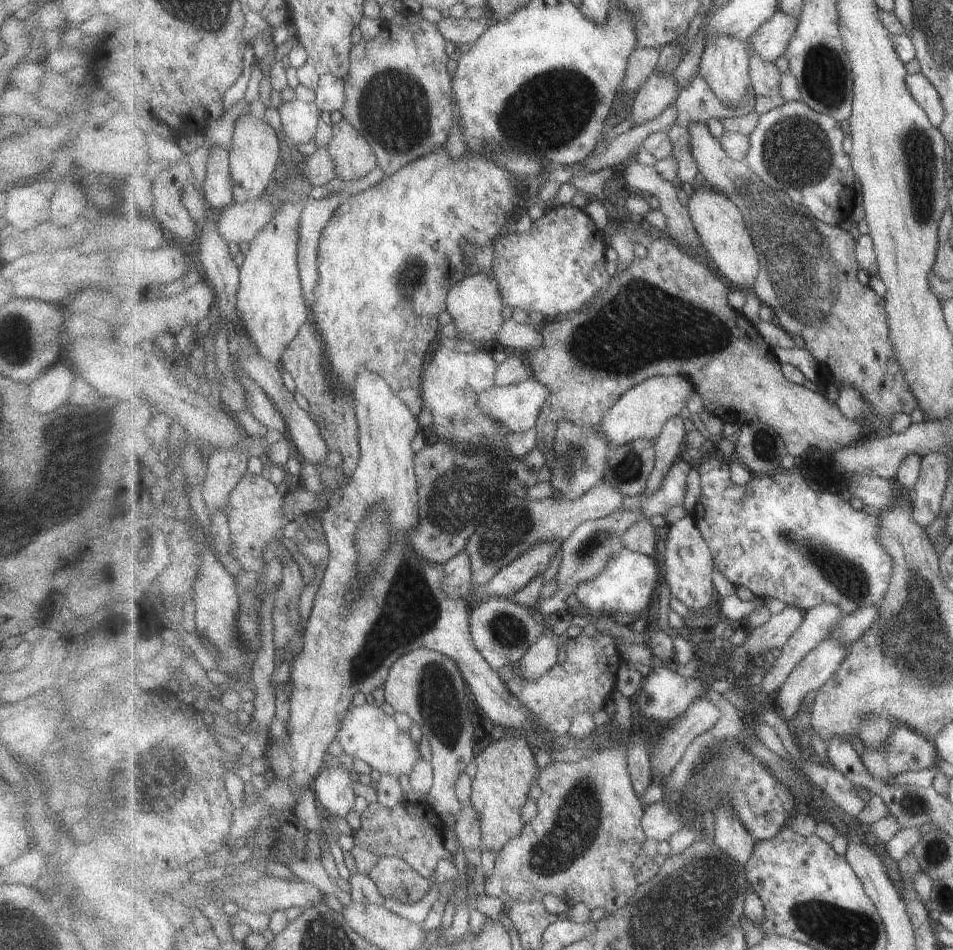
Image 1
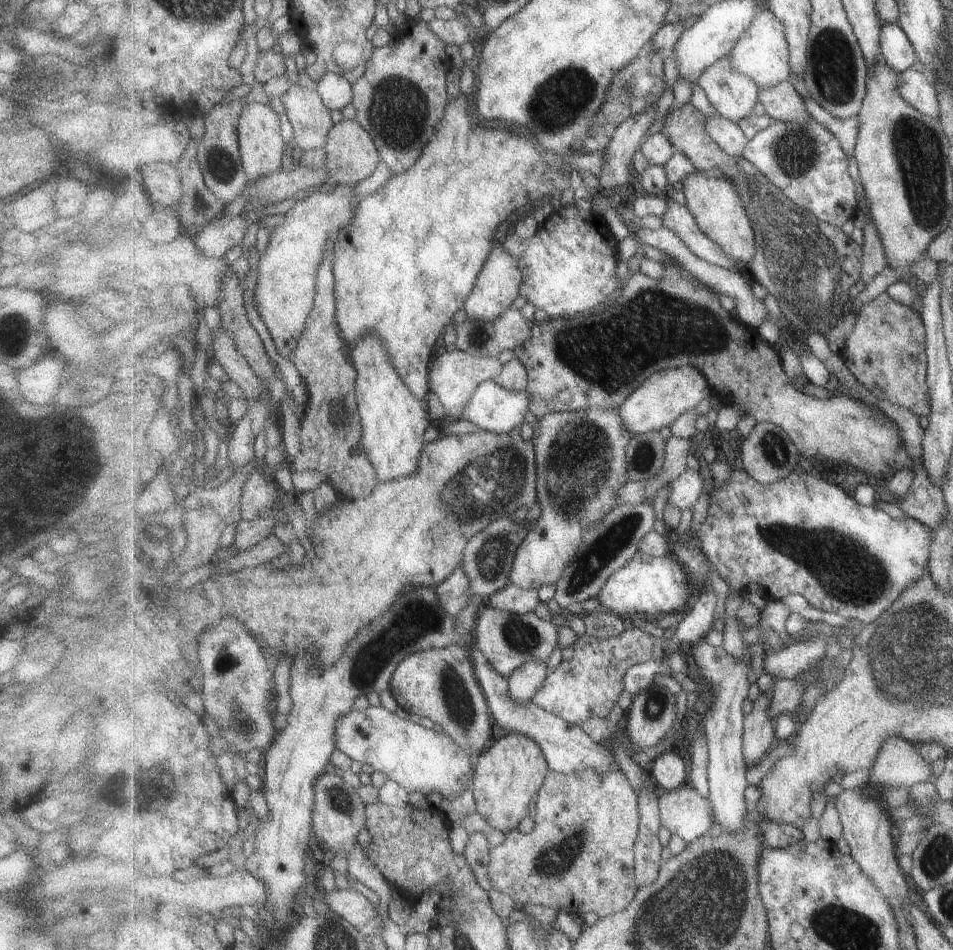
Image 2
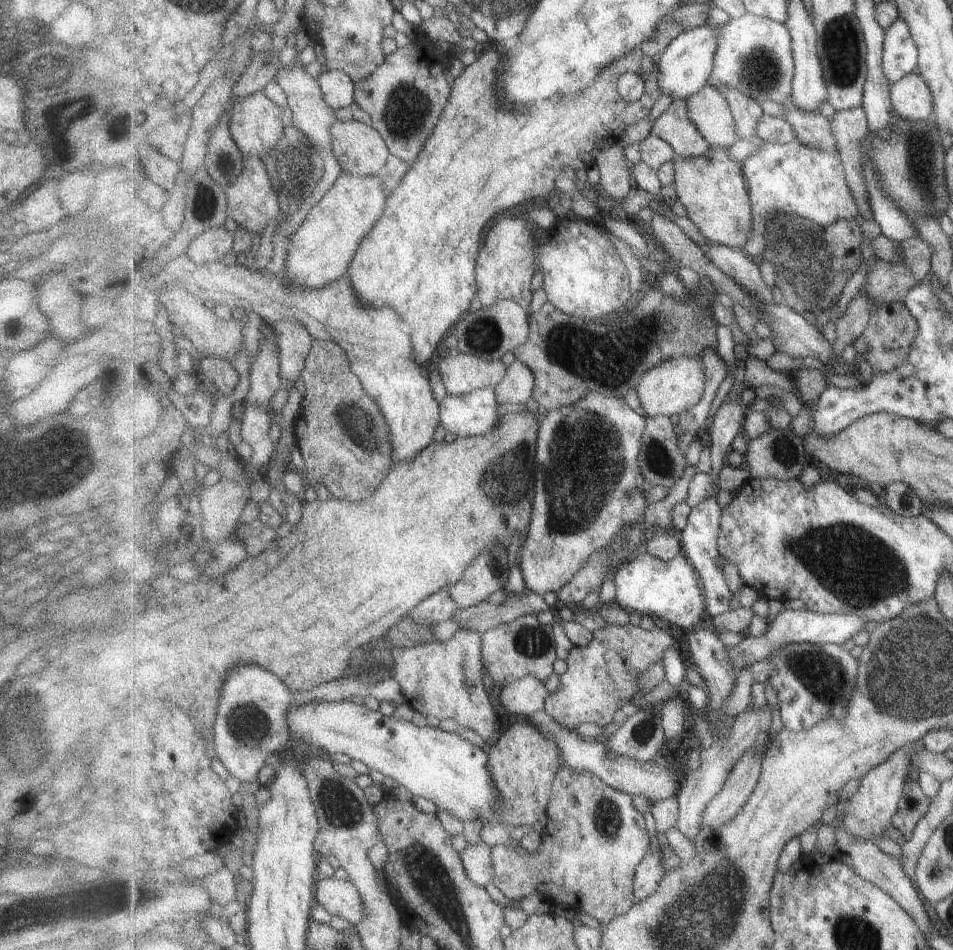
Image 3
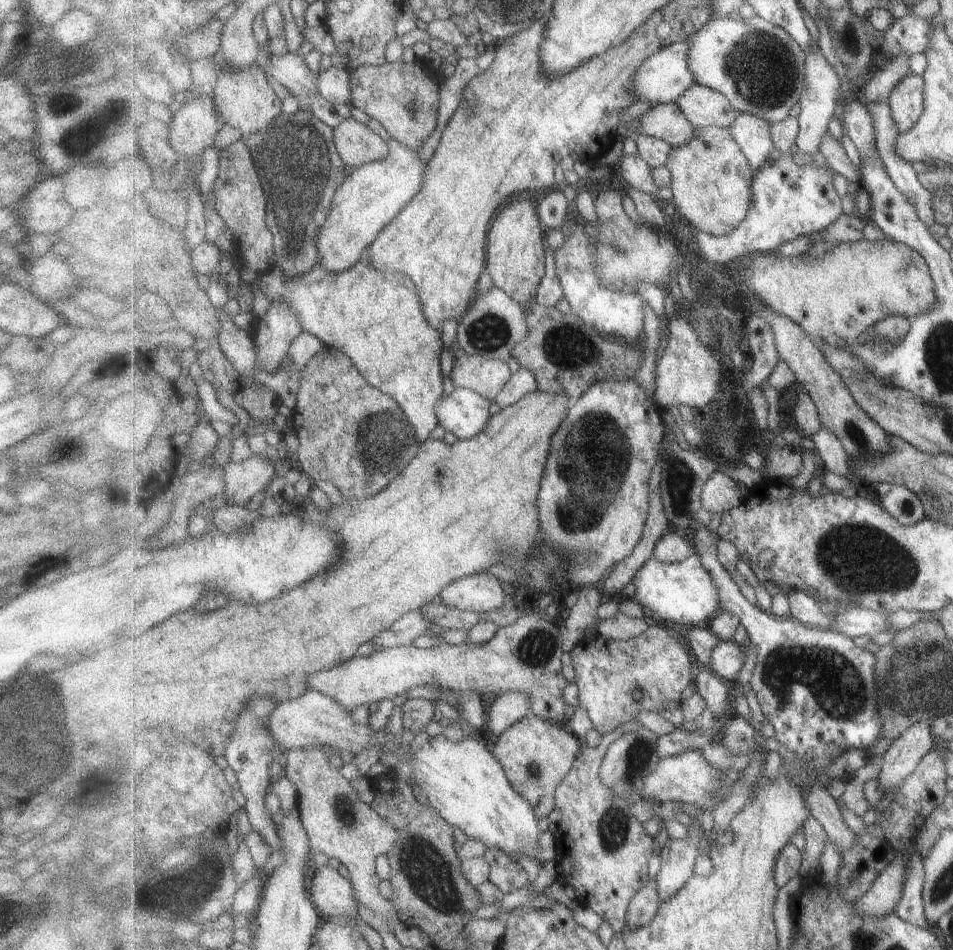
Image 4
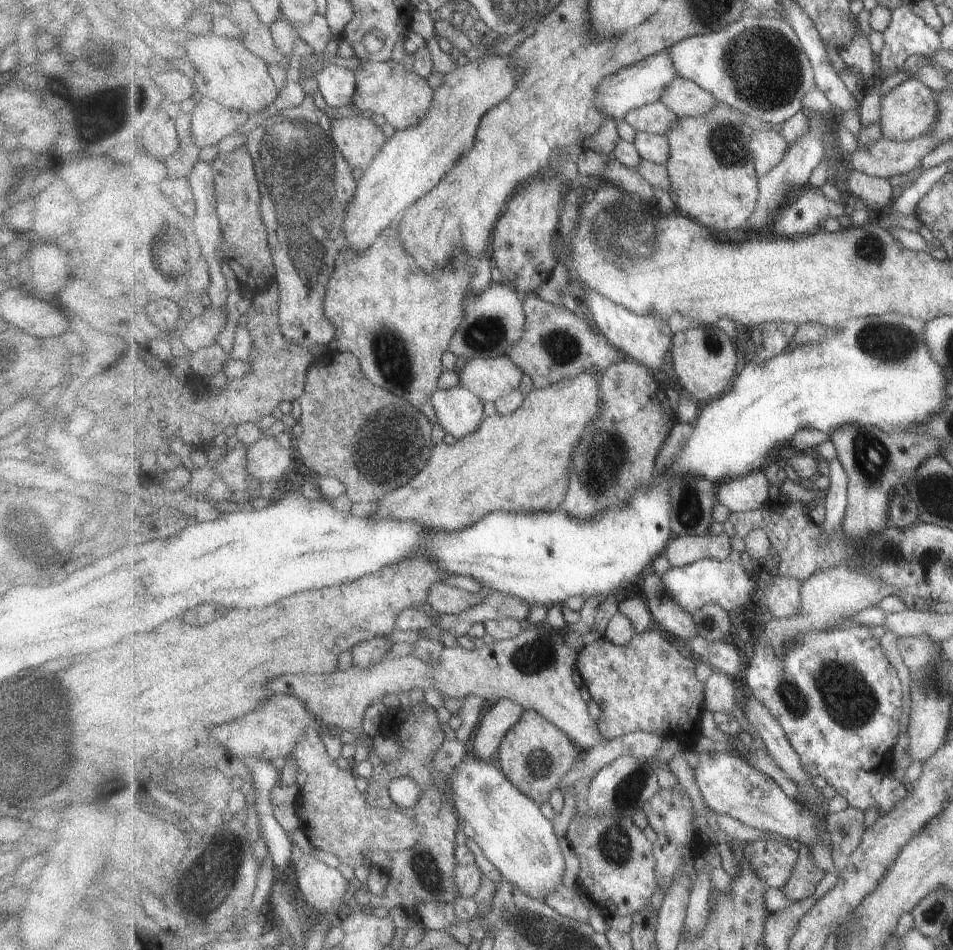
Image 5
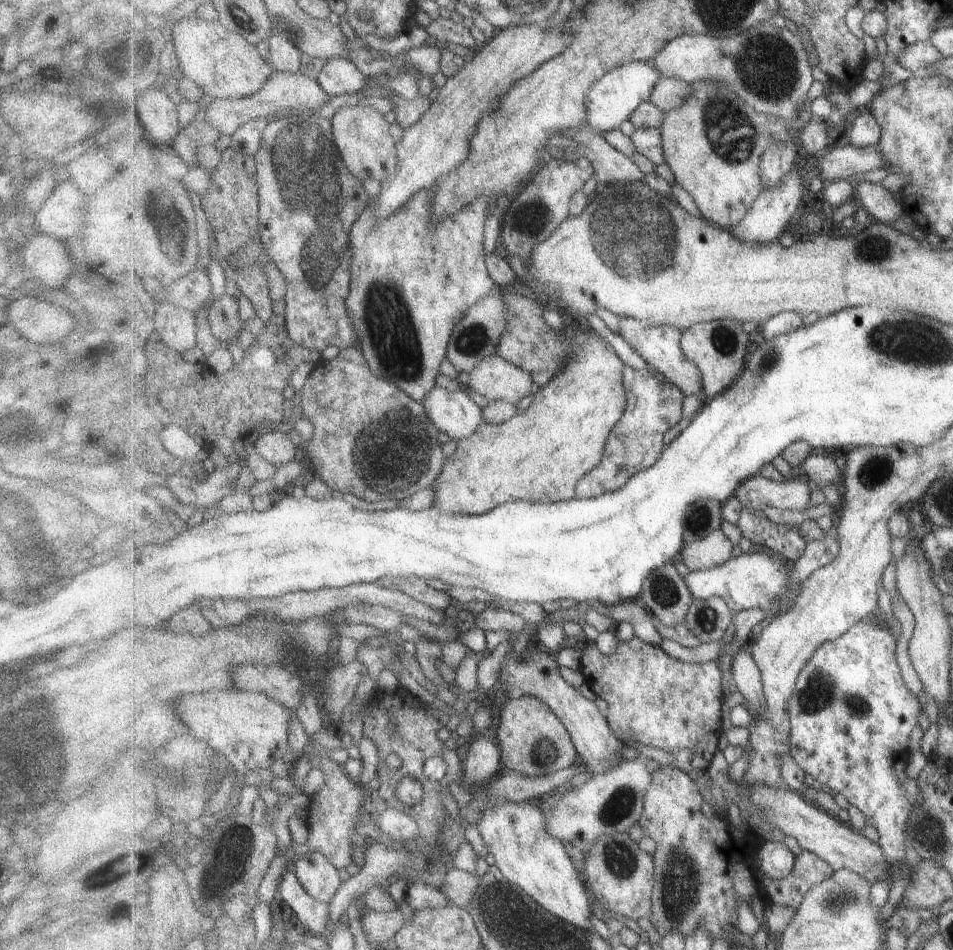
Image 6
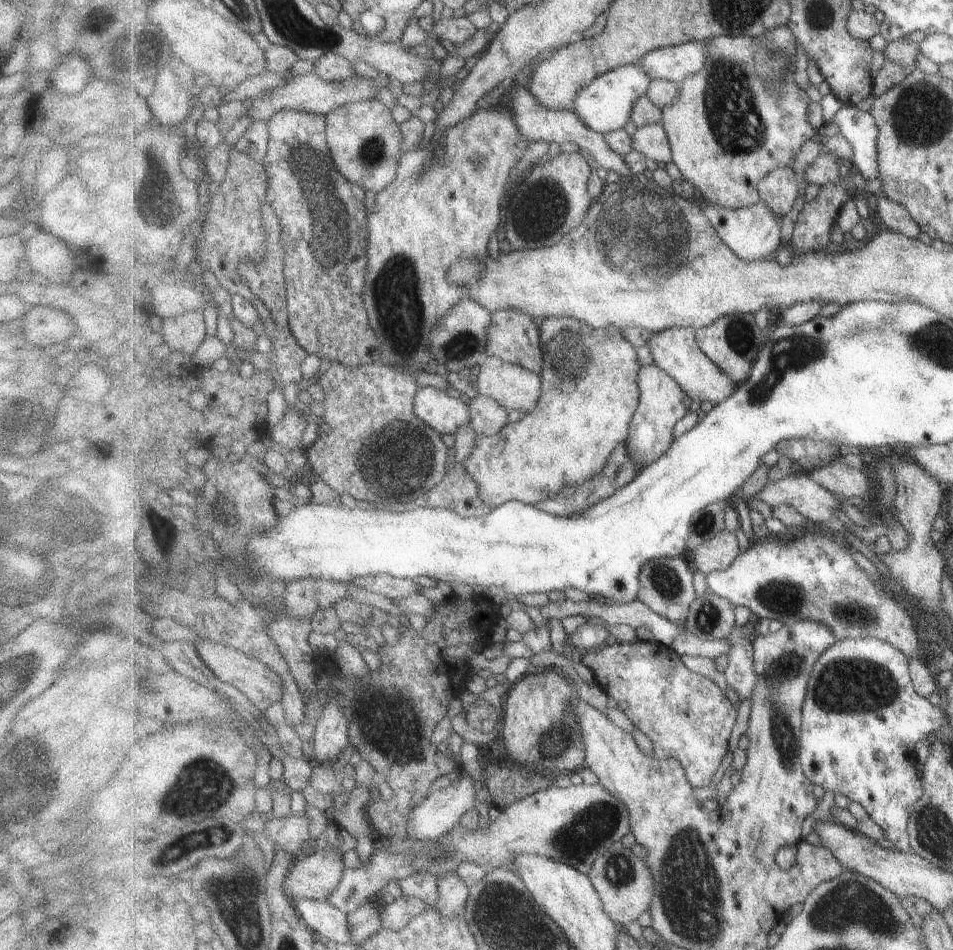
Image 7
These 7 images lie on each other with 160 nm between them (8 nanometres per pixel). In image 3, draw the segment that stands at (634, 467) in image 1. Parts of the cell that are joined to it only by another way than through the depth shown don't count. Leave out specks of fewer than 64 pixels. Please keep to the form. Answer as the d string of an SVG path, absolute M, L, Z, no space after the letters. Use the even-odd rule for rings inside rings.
M670 416L646 417L643 446L639 455L641 470L653 485L671 490L689 468L675 432L675 419Z

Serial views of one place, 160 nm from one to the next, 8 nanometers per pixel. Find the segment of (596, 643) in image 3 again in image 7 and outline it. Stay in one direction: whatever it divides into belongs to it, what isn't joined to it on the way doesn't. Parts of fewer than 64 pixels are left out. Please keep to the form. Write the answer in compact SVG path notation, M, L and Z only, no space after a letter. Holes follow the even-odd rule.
M655 640L605 644L601 648L582 652L581 662L593 672L595 684L607 696L614 698L617 708L651 740L655 757L677 758L694 787L712 784L711 778L729 752L729 738L737 720L737 708L713 680L689 670L672 646Z

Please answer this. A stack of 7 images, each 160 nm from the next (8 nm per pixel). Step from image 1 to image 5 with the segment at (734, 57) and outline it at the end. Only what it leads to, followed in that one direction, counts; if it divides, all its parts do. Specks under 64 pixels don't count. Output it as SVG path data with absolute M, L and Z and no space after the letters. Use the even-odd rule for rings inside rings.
M754 130L750 150L759 176L771 173L788 154L790 142L773 130Z

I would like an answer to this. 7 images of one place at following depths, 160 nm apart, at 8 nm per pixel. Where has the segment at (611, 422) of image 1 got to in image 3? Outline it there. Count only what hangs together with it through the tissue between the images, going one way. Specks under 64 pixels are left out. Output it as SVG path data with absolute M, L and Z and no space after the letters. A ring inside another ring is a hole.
M685 355L672 358L648 370L641 379L637 394L647 417L670 416L676 418L681 413L699 404L706 385L706 368L701 357Z

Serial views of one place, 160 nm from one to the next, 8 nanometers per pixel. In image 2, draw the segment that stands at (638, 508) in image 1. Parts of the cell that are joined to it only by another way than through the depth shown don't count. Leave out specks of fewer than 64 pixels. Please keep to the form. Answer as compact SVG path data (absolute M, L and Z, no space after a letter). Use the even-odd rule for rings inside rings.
M687 468L668 486L669 497L666 504L673 504L683 512L695 506L706 484L704 476L698 470Z

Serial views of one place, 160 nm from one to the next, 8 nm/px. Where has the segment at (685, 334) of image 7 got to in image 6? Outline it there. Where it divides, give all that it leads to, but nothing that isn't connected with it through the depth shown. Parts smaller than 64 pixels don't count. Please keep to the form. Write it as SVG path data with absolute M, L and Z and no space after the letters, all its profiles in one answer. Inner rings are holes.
M618 316L618 332L622 338L640 354L656 372L663 374L669 383L678 386L686 396L697 395L704 390L704 376L701 369L688 359L681 346L682 330L672 325L645 326L640 320Z

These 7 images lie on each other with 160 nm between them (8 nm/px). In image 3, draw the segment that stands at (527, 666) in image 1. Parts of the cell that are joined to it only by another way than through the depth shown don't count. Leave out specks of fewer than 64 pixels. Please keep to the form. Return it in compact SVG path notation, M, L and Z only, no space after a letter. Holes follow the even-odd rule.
M526 676L504 687L498 698L510 715L523 719L545 709L549 695L543 681L534 676Z

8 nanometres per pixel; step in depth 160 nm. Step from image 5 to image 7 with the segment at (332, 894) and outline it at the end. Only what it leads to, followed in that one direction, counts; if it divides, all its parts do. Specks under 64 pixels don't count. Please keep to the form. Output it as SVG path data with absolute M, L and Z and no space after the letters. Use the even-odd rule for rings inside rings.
M341 829L336 845L330 849L325 845L312 848L312 853L300 859L296 859L289 869L284 882L285 894L293 901L296 899L326 900L326 898L339 886L341 876L345 872L343 854L347 850L356 848L358 840L345 829Z

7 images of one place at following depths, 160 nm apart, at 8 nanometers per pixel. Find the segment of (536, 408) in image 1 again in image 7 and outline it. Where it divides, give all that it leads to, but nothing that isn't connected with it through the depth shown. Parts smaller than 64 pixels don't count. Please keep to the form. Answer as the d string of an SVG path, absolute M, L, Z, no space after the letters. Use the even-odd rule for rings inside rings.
M434 386L419 389L414 398L414 411L442 435L455 434L471 418L468 400L464 396L453 398Z

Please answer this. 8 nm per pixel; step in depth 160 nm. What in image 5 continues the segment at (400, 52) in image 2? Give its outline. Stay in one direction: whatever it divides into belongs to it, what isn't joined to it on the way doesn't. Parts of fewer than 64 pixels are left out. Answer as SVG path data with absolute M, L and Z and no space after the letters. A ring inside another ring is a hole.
M364 61L355 70L357 92L352 104L357 109L381 114L395 130L403 130L420 123L432 107L436 91L429 86L426 78L421 78L413 70L405 69L401 63Z

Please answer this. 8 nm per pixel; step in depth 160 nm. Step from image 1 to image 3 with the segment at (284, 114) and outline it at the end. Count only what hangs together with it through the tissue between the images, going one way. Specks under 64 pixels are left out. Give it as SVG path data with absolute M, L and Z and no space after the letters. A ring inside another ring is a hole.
M301 65L281 69L276 74L276 82L286 93L288 106L294 114L294 124L299 127L309 138L310 141L320 150L324 156L324 176L320 180L320 184L316 186L316 190L305 200L300 207L297 217L303 220L307 216L307 212L313 208L325 193L334 185L334 182L344 173L343 167L340 165L338 158L335 156L332 147L331 127L338 121L335 117L335 110L325 102L321 85L317 78L313 78L307 70Z

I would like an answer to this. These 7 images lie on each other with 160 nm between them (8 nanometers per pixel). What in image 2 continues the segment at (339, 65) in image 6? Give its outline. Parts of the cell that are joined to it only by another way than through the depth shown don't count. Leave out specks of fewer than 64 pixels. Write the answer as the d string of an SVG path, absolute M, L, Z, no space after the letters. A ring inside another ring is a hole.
M335 73L325 74L317 84L317 91L321 95L326 108L343 110L353 100L353 85L345 76Z

